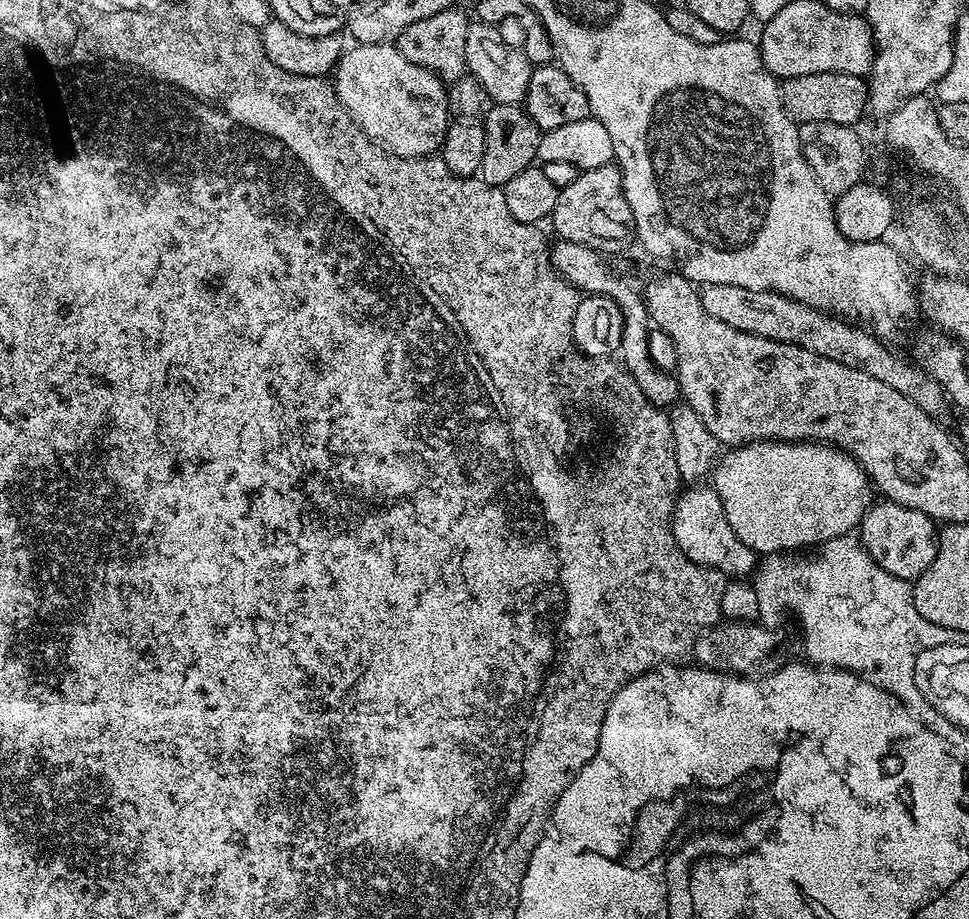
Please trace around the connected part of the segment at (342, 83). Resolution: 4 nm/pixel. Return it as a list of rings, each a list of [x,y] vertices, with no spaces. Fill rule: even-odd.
[[[357,43],[343,53],[334,69],[334,87],[340,104],[352,117],[352,120],[365,134],[379,142],[388,151],[405,158],[428,158],[431,152],[441,151],[444,136],[448,132],[450,113],[448,110],[448,88],[439,76],[410,62],[410,58],[402,58],[395,43],[364,44]]]

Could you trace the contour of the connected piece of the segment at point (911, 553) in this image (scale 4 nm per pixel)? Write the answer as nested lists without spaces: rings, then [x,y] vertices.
[[[876,502],[858,525],[859,543],[890,574],[899,580],[915,581],[937,554],[938,528],[922,511],[910,510],[901,504]]]

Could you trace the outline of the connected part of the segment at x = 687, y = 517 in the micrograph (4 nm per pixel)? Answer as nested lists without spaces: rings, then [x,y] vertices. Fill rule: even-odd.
[[[690,486],[677,497],[673,507],[672,533],[688,560],[715,571],[744,578],[755,571],[757,555],[738,538],[726,518],[722,502],[713,487]]]

